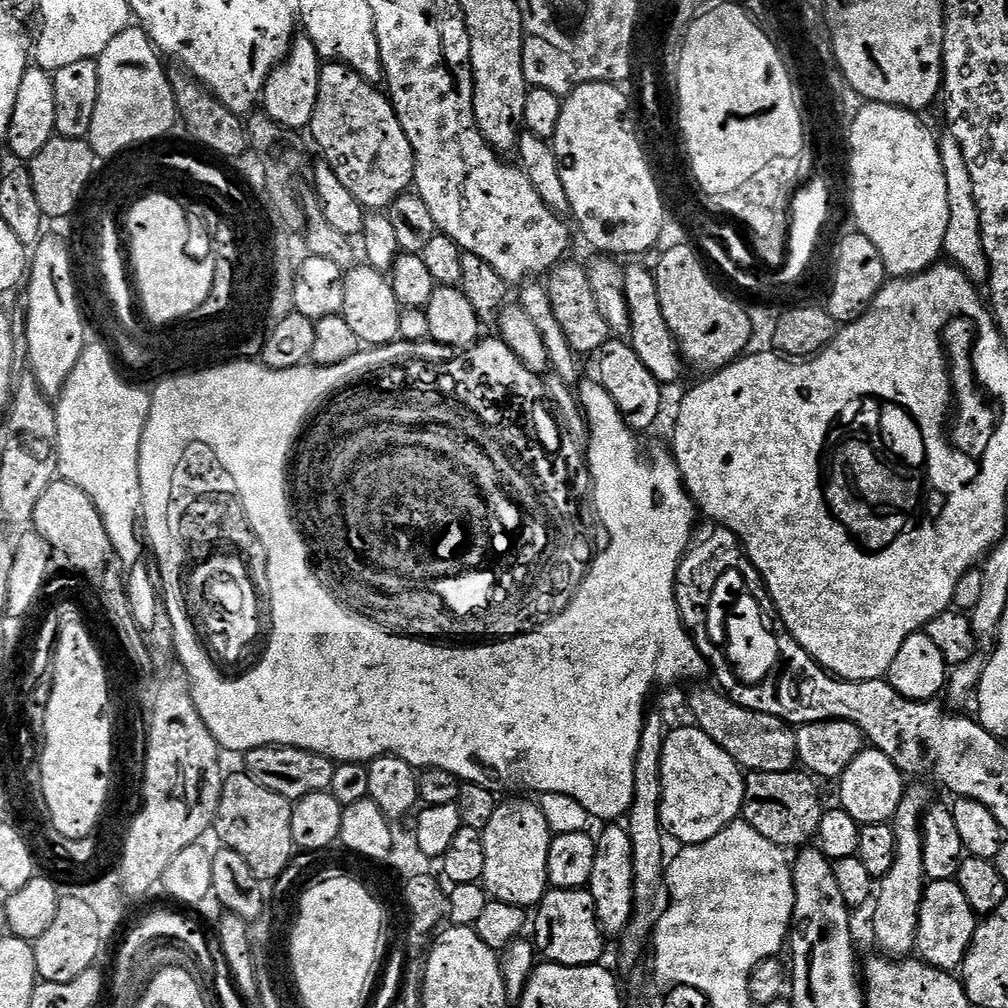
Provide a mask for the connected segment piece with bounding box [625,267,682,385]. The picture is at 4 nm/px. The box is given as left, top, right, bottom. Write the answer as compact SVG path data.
M629 267L625 274L625 298L629 306L629 318L632 319L630 343L638 358L642 358L642 366L646 366L646 370L650 370L650 374L654 374L661 385L677 383L681 379L682 357L658 302L655 275L649 269L647 272L644 268Z

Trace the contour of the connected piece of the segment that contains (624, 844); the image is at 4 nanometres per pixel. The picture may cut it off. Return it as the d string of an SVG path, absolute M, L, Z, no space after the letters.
M608 822L596 836L596 853L594 854L594 874L590 874L587 891L592 893L596 917L600 919L600 927L609 937L616 938L623 933L624 928L632 917L632 903L634 902L634 846L630 842L627 827L620 822Z

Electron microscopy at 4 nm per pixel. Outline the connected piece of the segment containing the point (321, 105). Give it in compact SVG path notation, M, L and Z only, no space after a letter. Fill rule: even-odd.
M325 63L320 69L318 102L312 115L310 133L320 147L319 155L338 174L342 186L354 194L354 198L368 210L388 210L393 202L413 187L416 179L416 159L406 138L406 130L398 122L392 102L373 81L362 78L345 64Z

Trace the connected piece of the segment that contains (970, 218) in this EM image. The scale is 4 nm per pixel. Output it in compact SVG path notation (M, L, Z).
M950 132L939 137L938 146L943 172L946 174L947 201L950 205L950 223L946 228L943 253L951 263L962 269L972 283L987 283L991 272L988 259L985 256L985 248L982 246L980 215L978 214L977 203L974 202L970 170L966 167L962 148L958 146L957 139Z

